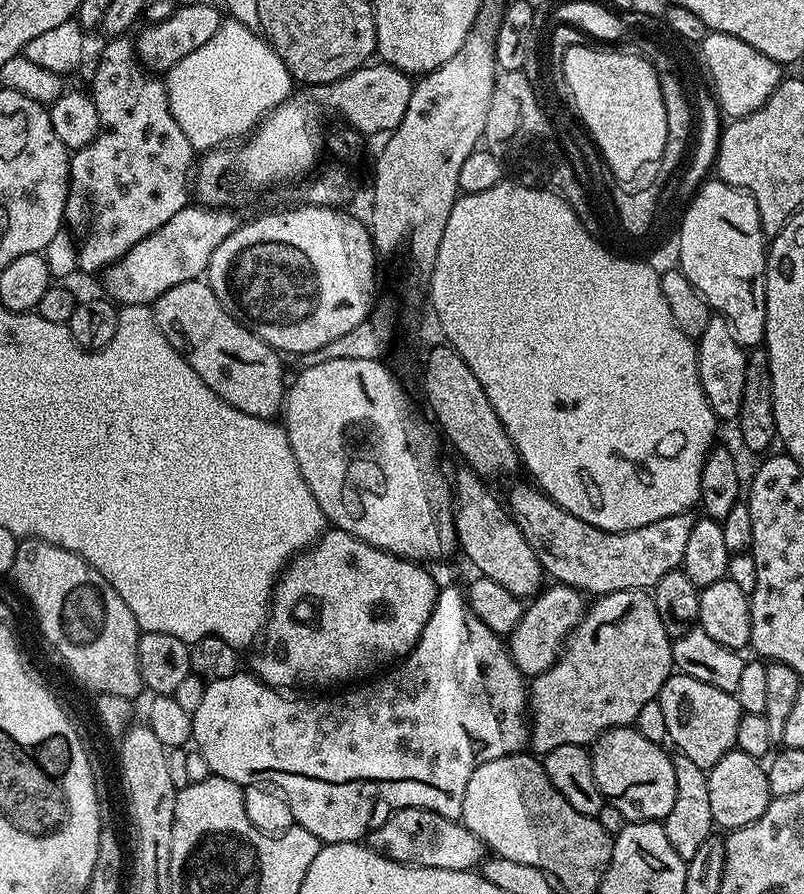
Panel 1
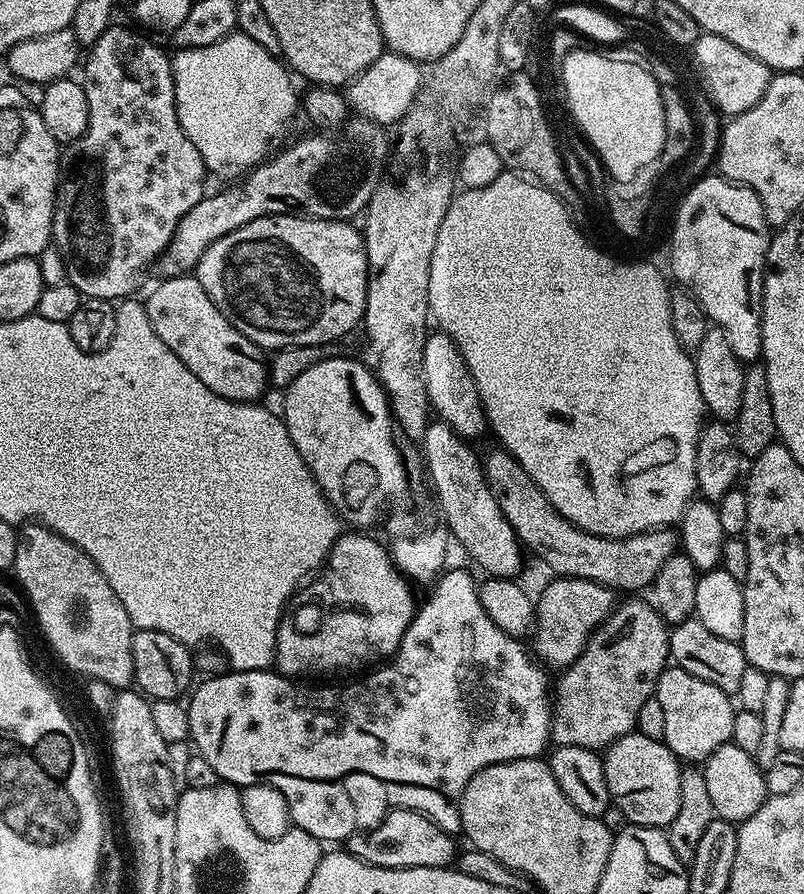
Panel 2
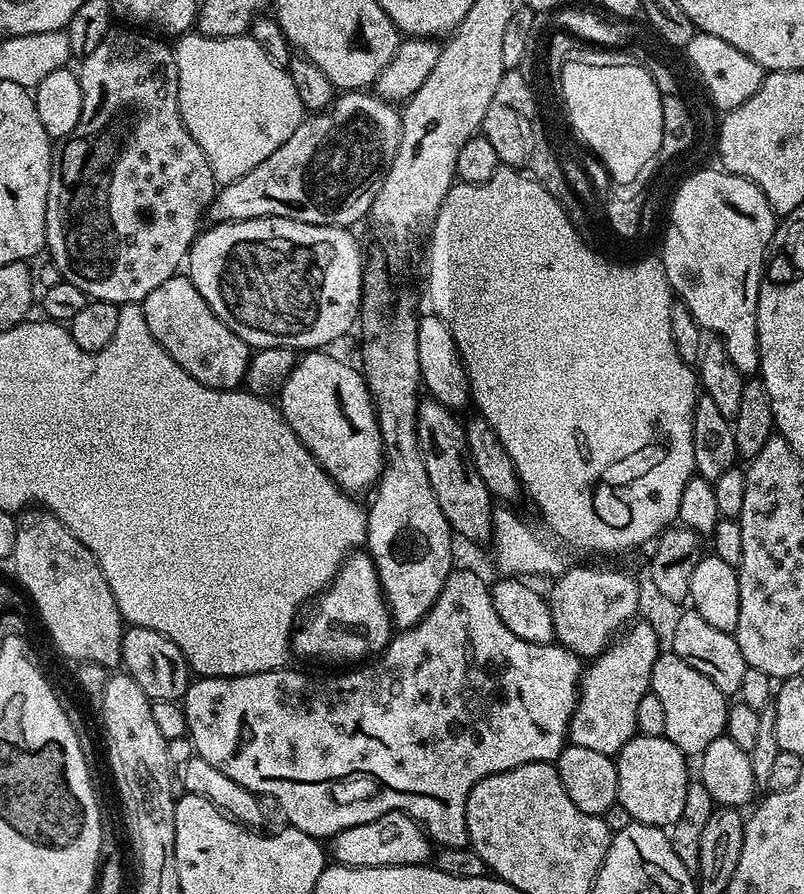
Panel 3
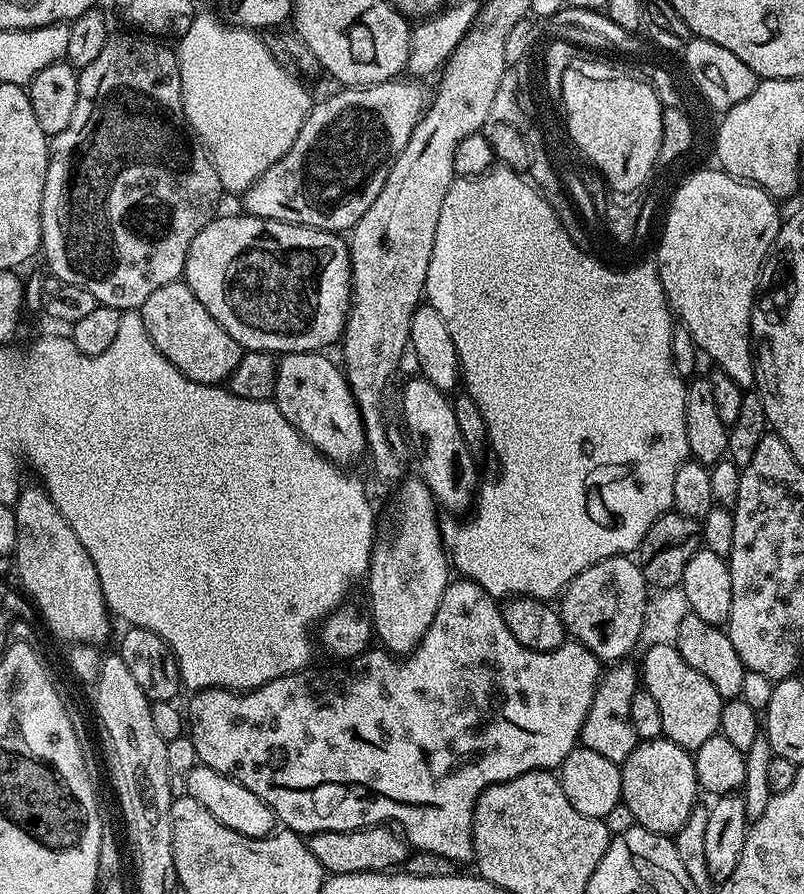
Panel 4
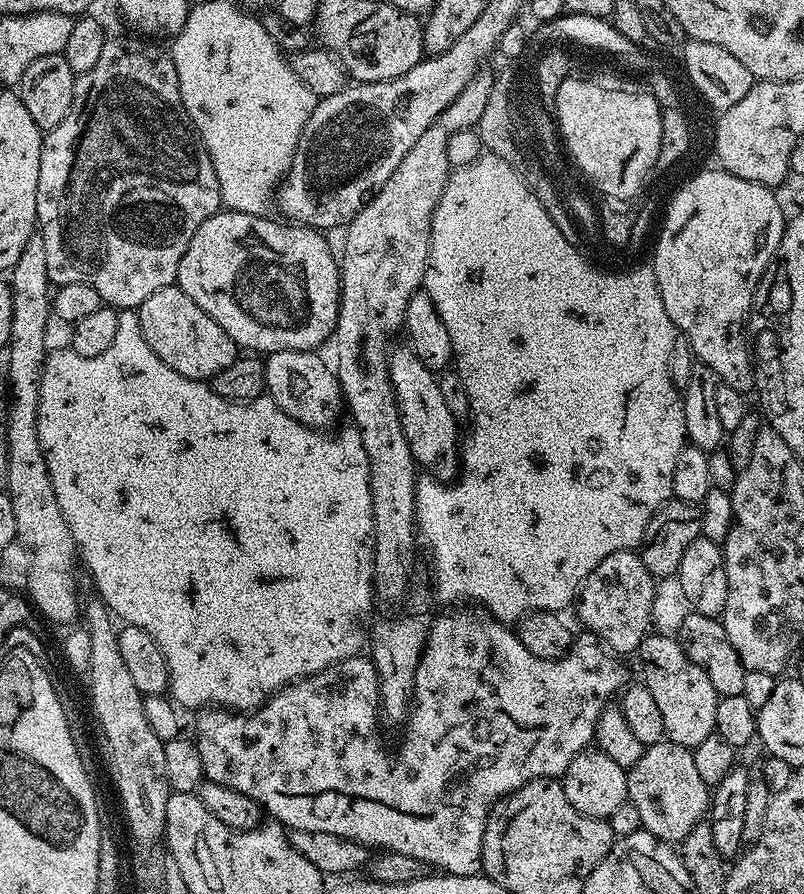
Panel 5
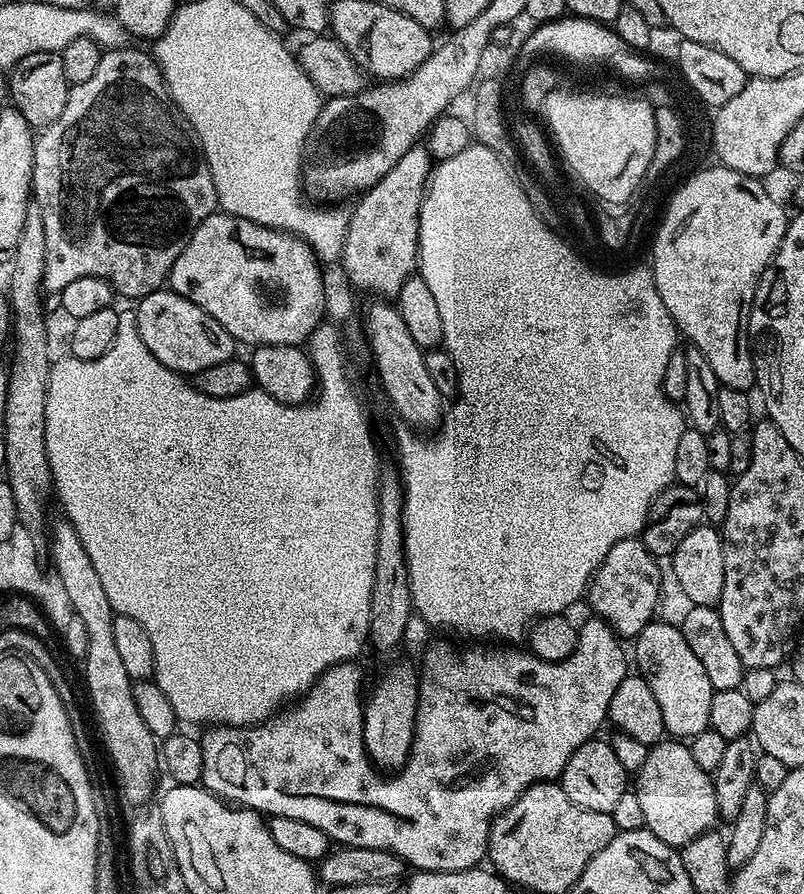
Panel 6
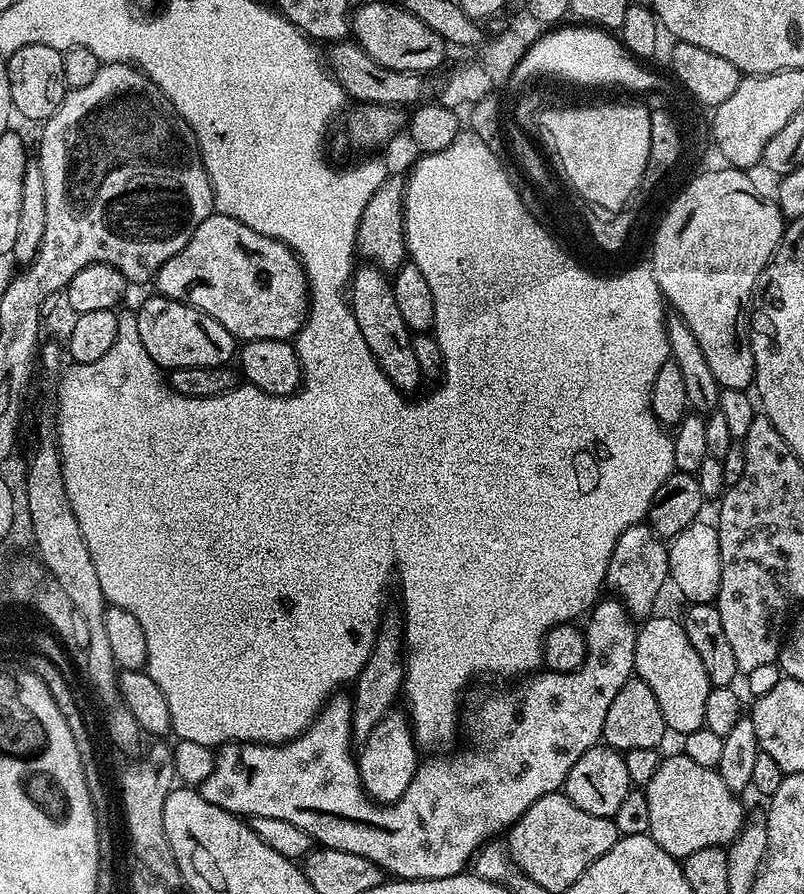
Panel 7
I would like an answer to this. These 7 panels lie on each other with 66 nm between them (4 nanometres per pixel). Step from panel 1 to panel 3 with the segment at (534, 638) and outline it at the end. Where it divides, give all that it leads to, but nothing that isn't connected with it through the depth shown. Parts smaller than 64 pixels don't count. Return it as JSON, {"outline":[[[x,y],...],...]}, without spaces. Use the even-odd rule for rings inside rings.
{"outline":[[[572,568],[565,576],[556,580],[552,593],[547,593],[546,599],[550,606],[550,618],[554,620],[554,640],[561,648],[567,648],[574,655],[584,660],[590,660],[600,655],[611,640],[634,617],[640,604],[640,588],[637,582],[628,574],[610,568]]]}

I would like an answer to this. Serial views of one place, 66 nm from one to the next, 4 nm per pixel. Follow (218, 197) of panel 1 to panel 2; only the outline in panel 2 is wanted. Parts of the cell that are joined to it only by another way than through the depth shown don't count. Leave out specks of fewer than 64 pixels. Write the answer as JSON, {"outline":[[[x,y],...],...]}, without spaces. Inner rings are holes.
{"outline":[[[385,50],[361,76],[356,77],[346,88],[347,107],[356,112],[357,117],[372,120],[381,126],[395,125],[403,120],[405,114],[420,95],[421,87],[426,79],[420,73],[421,65],[402,54]]]}

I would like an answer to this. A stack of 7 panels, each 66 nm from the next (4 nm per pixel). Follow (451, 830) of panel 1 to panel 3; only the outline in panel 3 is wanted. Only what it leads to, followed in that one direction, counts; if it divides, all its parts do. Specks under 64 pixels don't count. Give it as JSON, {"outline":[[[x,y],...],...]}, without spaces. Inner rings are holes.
{"outline":[[[387,812],[374,822],[362,822],[362,826],[350,826],[337,832],[326,844],[331,859],[347,868],[393,868],[394,866],[424,866],[434,852],[433,841],[420,823],[405,812]]]}

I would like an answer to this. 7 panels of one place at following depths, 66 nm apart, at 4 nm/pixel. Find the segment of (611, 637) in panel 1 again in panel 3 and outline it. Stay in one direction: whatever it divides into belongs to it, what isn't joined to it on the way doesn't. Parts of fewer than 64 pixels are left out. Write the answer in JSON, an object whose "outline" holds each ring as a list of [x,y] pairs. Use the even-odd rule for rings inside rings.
{"outline":[[[635,624],[625,627],[607,648],[583,669],[580,694],[576,697],[576,709],[571,722],[568,723],[568,740],[571,743],[587,746],[589,750],[598,750],[598,754],[610,757],[615,757],[616,753],[622,750],[622,746],[626,746],[626,742],[630,742],[633,736],[637,735],[638,702],[642,702],[642,698],[652,687],[654,662],[662,651],[655,630],[648,624]]]}

